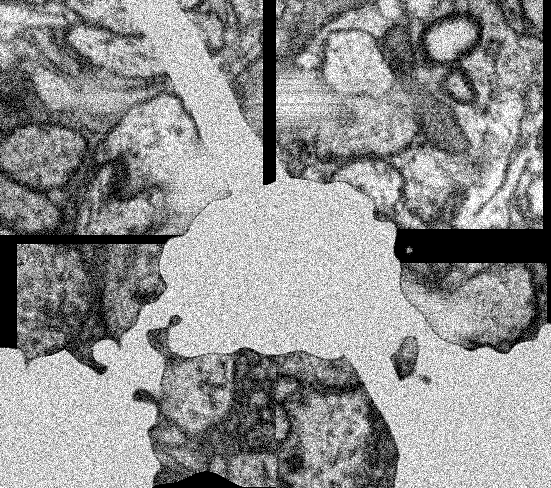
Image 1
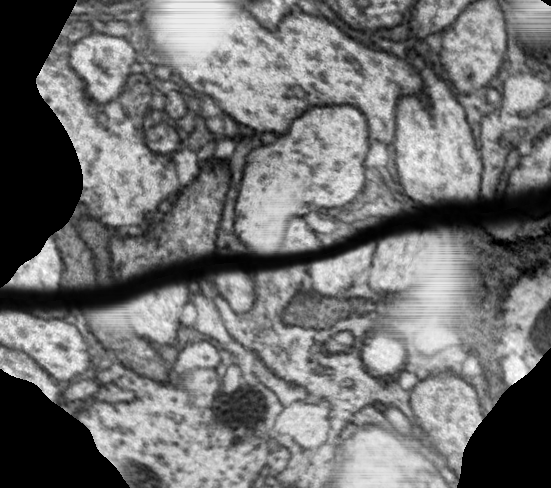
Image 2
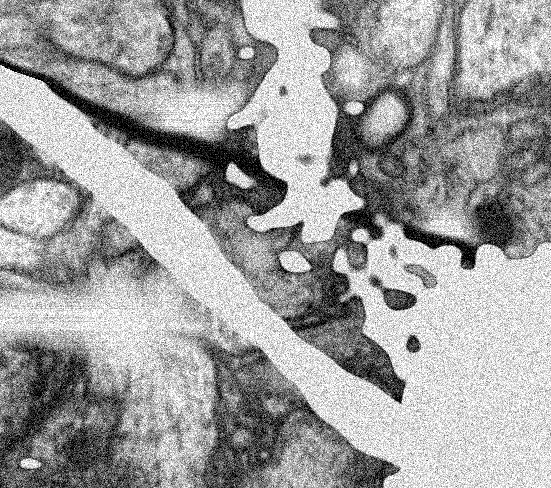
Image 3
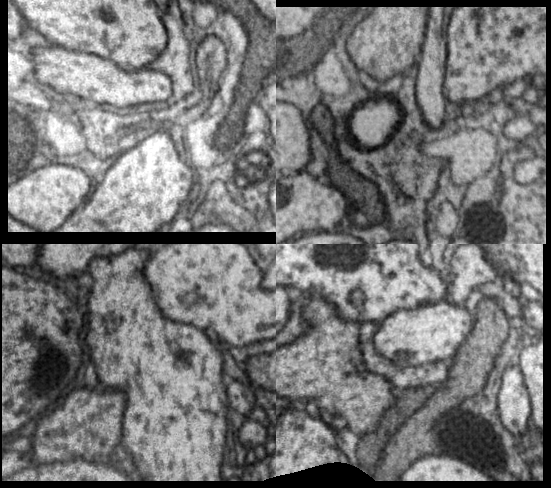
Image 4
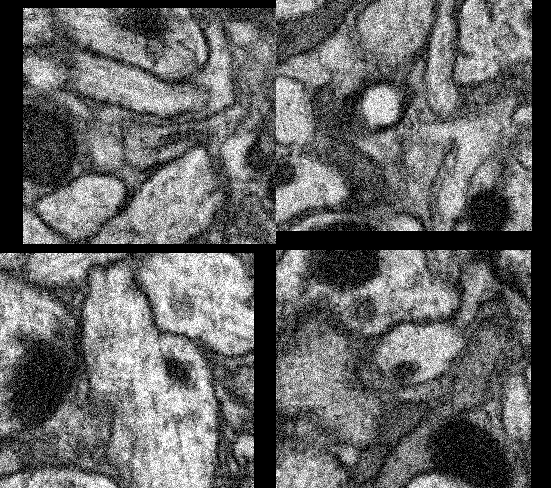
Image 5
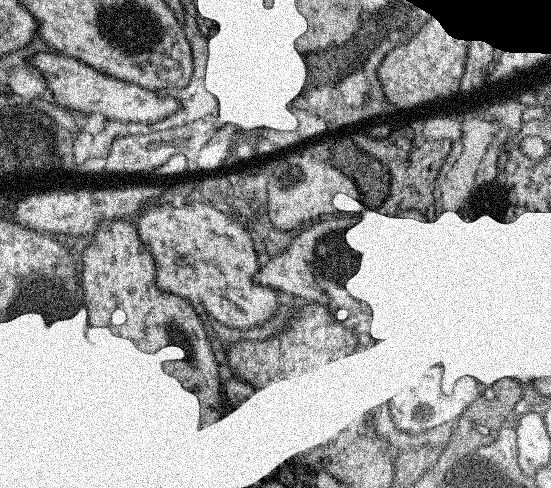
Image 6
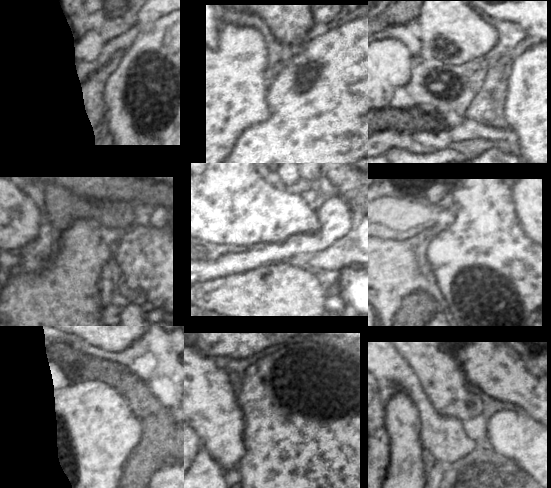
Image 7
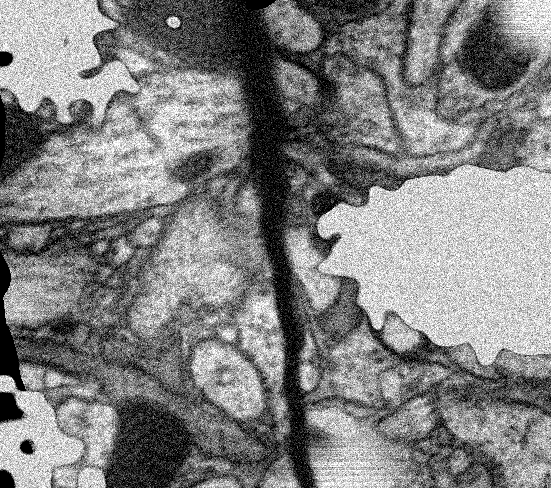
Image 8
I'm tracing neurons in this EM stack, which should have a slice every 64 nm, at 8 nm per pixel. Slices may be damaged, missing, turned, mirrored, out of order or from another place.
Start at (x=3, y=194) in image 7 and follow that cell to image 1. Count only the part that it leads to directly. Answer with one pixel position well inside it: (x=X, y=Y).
(x=488, y=309)

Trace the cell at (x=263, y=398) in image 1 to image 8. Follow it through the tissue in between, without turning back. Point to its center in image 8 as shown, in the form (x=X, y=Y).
(x=119, y=252)

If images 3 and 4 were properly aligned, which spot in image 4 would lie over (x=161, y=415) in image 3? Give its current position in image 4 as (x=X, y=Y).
(x=170, y=402)

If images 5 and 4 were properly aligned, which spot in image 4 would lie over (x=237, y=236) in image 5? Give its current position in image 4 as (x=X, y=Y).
(x=201, y=222)

